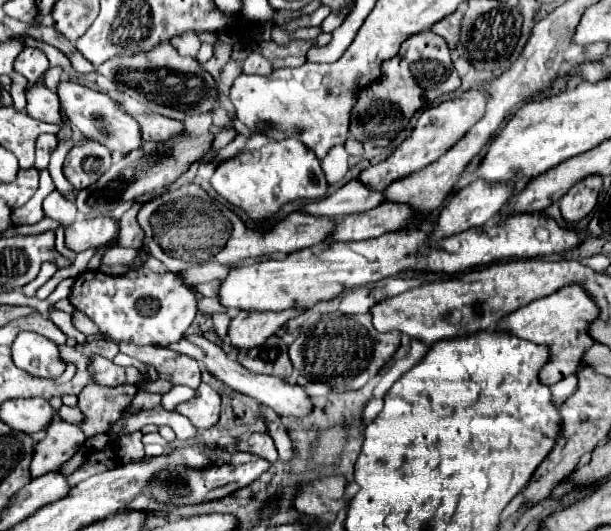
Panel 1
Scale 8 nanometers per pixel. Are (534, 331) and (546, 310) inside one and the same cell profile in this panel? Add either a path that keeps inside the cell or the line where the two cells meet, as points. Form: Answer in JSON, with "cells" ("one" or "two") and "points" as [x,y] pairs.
{"cells":"one","points":[[537,321]]}

